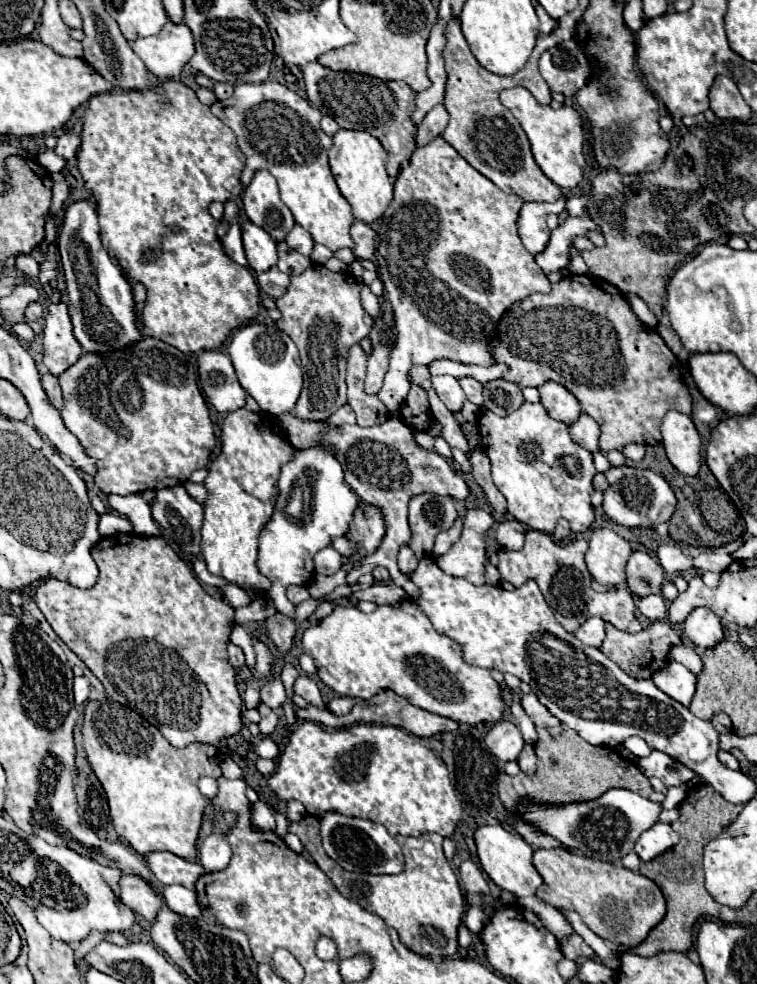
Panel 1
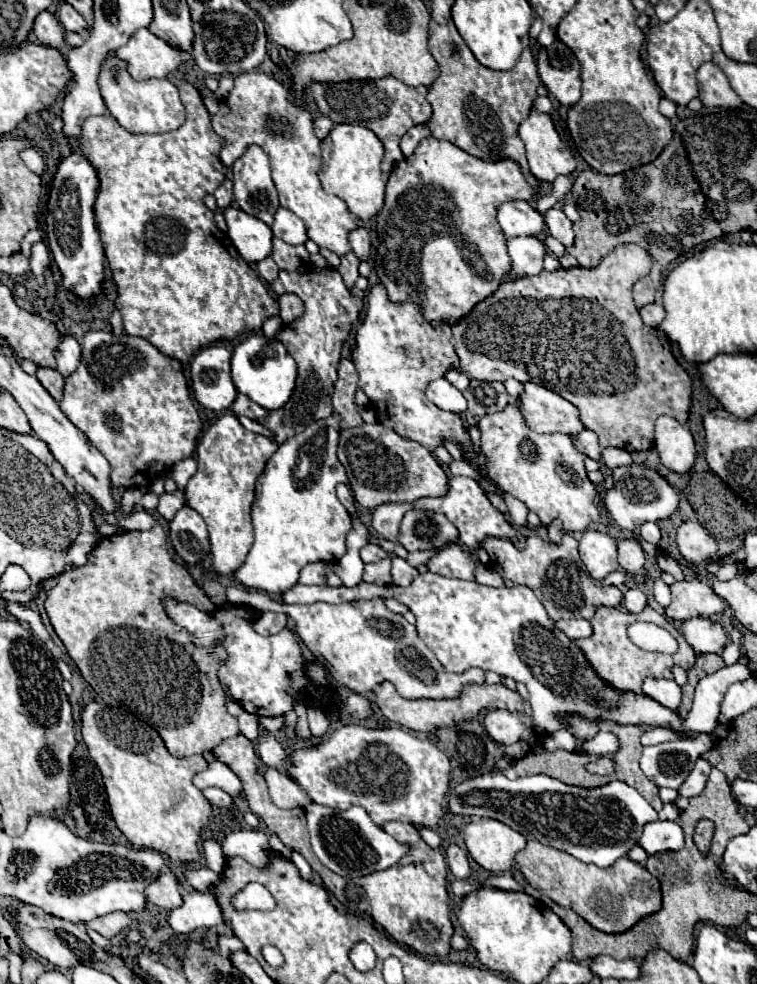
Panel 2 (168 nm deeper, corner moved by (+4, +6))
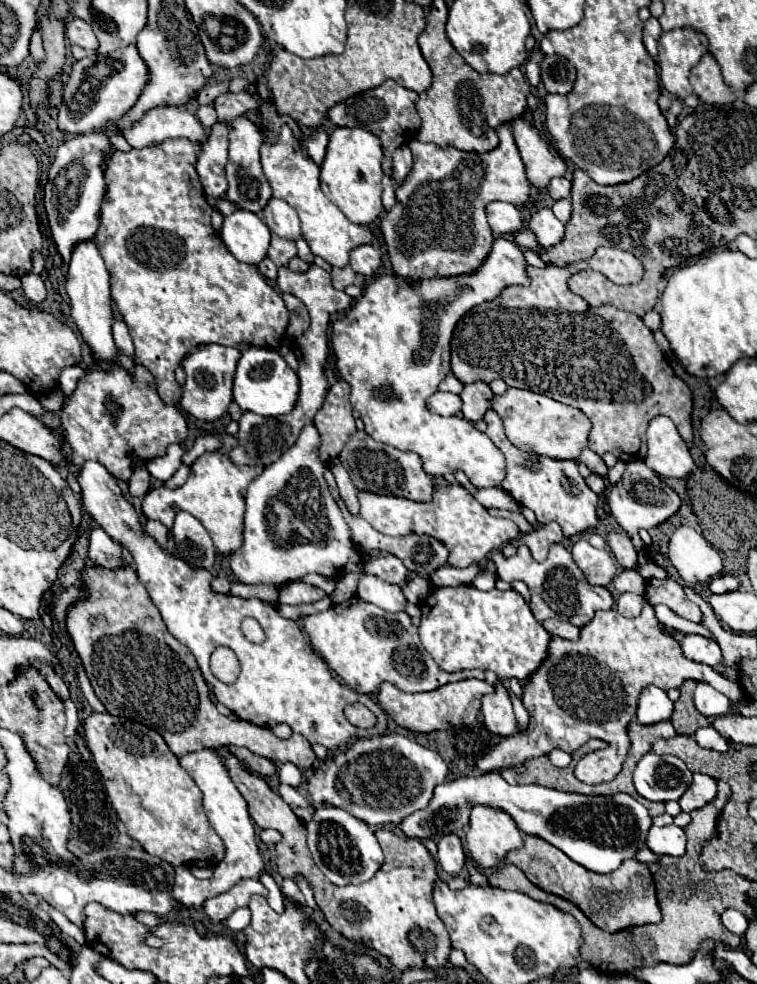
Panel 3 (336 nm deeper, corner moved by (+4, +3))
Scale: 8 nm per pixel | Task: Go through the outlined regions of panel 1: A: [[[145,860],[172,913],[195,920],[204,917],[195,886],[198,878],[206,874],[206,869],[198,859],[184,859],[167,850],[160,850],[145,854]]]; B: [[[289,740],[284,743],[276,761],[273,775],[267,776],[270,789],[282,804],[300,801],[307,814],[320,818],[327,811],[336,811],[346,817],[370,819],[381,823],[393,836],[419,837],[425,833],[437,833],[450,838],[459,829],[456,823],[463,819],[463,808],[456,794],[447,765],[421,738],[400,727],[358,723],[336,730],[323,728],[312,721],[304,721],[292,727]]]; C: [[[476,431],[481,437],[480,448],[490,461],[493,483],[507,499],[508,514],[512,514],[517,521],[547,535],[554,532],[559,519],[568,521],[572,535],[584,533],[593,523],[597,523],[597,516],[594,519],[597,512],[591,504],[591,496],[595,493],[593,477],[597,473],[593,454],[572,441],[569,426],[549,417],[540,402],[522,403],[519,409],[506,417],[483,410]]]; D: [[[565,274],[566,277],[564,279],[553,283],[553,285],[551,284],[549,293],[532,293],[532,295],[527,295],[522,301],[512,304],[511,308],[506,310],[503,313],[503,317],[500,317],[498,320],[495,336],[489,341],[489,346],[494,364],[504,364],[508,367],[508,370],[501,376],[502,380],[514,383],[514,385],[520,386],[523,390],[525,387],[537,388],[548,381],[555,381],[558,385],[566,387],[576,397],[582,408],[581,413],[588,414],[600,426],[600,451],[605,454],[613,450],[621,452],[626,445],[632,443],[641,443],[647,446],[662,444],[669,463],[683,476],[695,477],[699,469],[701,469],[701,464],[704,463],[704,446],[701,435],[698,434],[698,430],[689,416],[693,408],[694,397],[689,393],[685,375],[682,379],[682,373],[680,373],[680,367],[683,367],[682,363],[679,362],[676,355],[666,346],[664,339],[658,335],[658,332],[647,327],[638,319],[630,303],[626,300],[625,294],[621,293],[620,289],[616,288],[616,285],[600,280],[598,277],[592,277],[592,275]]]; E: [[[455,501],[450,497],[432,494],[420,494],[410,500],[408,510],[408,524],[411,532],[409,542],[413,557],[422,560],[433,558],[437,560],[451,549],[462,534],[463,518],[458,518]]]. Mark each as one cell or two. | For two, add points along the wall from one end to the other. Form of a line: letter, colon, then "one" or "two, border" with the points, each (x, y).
A: two, border (160, 887), (168, 884), (181, 884), (188, 889), (194, 890)
B: one
C: one
D: two, border (688, 416), (678, 410), (670, 409), (661, 420), (661, 443)
E: two, border (457, 517), (447, 530), (442, 531), (434, 539), (430, 553), (432, 556)

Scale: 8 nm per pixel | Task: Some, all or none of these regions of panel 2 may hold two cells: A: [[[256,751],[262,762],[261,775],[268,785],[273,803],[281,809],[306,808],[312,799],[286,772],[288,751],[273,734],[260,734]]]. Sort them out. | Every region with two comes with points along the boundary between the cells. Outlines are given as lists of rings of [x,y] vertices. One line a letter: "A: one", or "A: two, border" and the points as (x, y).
A: two, border (262, 765), (268, 764), (285, 771)

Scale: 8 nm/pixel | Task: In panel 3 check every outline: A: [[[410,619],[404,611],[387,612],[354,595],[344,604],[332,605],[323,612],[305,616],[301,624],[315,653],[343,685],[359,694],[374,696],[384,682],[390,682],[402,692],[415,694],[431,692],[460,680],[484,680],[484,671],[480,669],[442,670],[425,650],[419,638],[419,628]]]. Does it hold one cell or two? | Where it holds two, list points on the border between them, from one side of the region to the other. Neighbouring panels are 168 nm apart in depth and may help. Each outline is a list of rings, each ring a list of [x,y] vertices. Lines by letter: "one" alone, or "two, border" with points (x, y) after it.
A: one

